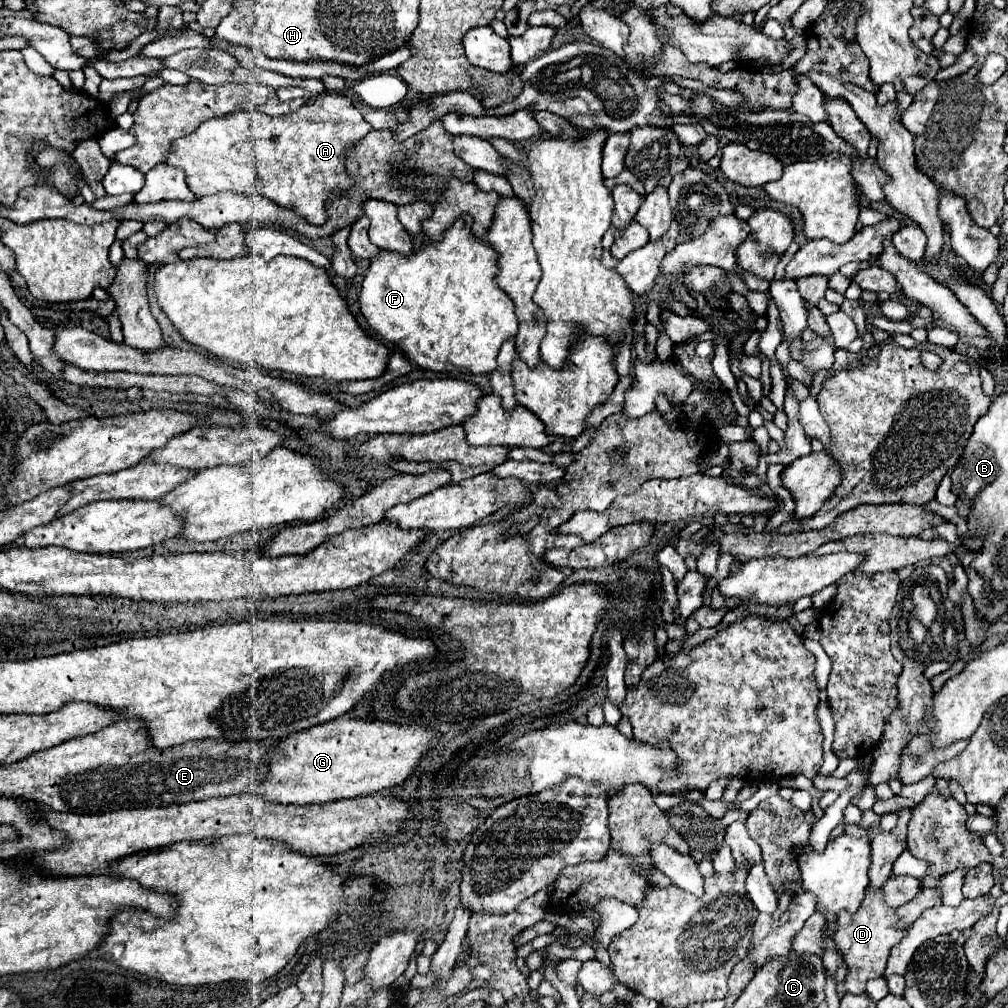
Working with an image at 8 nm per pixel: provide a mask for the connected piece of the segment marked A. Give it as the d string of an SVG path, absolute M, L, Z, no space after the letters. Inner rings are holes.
M322 92L306 100L296 112L278 118L248 110L206 120L190 136L174 140L166 162L186 172L186 184L196 198L224 190L262 194L296 210L310 224L324 224L328 190L348 190L354 184L346 172L346 152L370 130L372 126L348 96Z

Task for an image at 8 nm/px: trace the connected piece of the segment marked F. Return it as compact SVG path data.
M462 214L442 240L426 242L410 256L380 250L372 258L368 274L362 282L360 306L368 324L386 340L394 342L416 366L450 374L490 374L496 370L496 356L506 338L518 330L510 296L494 282L498 274L498 254L482 238L472 234L470 214Z

